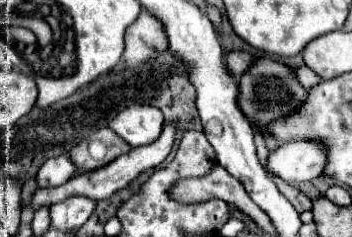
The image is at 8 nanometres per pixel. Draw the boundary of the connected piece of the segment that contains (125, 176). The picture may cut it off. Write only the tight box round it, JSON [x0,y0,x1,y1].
[32,121,176,211]

